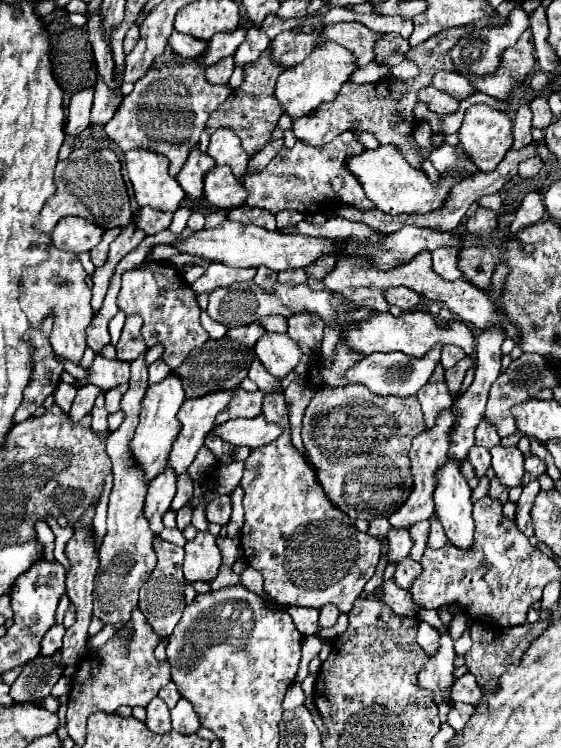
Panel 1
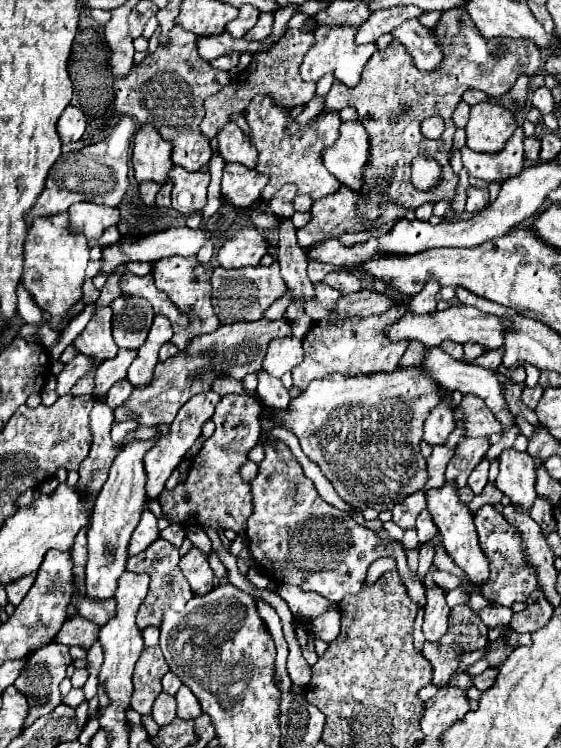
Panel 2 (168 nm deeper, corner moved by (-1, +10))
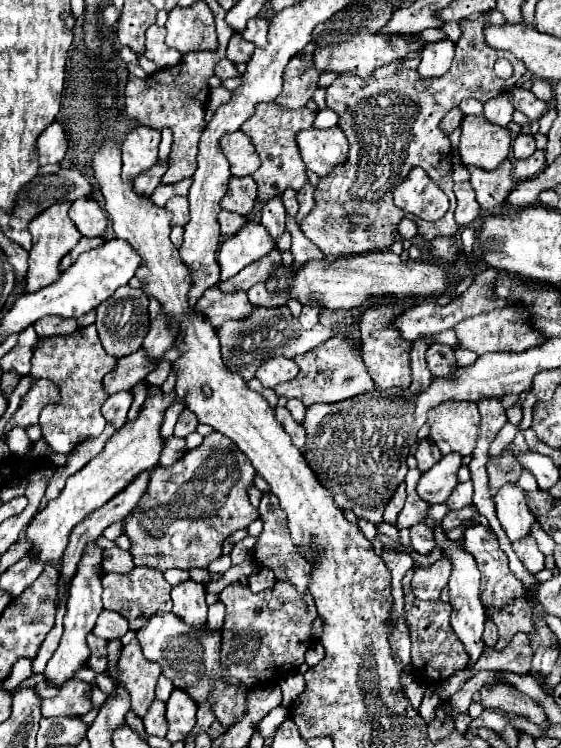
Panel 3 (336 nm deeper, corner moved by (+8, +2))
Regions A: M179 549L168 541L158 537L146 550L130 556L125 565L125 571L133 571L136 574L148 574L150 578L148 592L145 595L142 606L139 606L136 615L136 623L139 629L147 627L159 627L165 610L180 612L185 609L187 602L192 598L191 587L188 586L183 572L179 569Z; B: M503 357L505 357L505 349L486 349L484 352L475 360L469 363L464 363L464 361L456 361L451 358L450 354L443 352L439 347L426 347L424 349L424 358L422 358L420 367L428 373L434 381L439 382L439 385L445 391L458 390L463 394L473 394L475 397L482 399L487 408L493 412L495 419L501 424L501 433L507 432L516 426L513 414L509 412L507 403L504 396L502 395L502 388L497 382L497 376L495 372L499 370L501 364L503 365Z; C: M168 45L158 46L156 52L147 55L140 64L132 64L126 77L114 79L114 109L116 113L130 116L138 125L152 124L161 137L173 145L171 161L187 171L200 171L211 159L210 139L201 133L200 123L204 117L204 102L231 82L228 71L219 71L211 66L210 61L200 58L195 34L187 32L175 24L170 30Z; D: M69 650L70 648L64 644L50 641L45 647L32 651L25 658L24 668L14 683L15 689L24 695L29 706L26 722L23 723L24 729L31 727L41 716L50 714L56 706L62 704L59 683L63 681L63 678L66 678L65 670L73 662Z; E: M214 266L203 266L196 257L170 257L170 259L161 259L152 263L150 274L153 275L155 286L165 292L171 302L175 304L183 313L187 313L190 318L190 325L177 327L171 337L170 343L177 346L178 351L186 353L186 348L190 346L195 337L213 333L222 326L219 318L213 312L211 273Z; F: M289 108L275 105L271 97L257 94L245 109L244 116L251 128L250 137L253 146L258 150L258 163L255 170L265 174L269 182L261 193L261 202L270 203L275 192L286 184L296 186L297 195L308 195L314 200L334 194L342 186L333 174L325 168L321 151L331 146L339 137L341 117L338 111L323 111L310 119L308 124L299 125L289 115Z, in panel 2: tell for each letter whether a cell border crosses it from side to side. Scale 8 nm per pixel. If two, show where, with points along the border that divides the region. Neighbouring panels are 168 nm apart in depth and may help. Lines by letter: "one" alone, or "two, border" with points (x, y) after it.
A: one
B: two, border (467, 363), (481, 365), (494, 373)
C: one
D: one
E: one
F: one

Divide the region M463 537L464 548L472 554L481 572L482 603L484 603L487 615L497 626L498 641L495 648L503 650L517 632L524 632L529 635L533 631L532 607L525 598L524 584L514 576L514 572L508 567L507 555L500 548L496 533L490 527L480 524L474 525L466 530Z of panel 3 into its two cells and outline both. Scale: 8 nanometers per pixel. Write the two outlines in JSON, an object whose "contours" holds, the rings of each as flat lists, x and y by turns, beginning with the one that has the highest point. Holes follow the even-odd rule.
{"contours":[[[474,525,466,530,463,537,464,548,472,554,481,572,481,600,485,608,505,609,506,605,513,605,517,599,525,596,524,584,514,576,514,572,508,567,507,555,500,548,496,533,490,527]],[[521,596,513,605,506,605,505,609,486,608,486,612,497,626,498,641,495,648,498,650,508,646,517,632,529,635,533,631,532,607,525,596]]]}

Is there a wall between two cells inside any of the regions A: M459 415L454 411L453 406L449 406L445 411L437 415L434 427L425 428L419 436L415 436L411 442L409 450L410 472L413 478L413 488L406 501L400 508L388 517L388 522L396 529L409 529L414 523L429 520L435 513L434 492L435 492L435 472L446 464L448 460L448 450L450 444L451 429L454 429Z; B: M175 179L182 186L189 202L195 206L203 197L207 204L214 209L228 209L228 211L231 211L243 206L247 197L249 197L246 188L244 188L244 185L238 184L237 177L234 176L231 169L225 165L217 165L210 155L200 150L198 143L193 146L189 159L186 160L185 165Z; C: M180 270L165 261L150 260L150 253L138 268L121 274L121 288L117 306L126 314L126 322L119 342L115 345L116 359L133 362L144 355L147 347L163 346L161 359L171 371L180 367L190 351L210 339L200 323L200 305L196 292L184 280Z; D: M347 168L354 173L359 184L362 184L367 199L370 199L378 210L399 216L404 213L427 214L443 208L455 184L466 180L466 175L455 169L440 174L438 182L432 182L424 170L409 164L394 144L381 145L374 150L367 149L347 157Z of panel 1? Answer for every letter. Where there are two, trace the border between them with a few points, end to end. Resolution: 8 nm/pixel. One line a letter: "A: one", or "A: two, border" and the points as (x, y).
A: one
B: two, border (217, 165), (214, 165), (202, 178), (203, 196)
C: two, border (126, 317), (136, 314), (141, 318), (140, 333), (146, 347)
D: one

